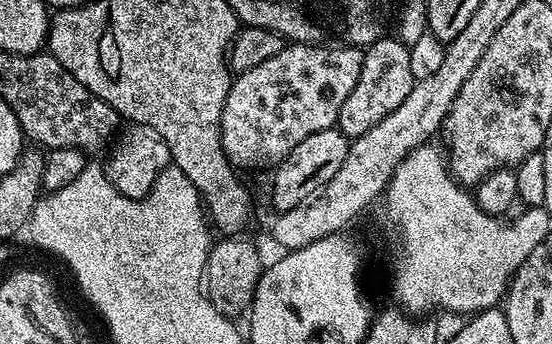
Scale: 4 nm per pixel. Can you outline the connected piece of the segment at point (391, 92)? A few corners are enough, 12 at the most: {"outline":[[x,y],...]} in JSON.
{"outline":[[384,37],[363,51],[341,105],[348,140],[381,125],[417,82],[412,48]]}

